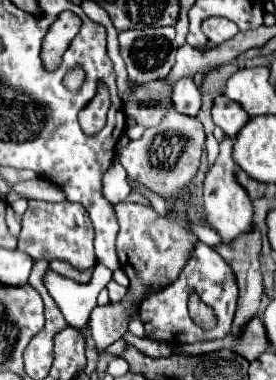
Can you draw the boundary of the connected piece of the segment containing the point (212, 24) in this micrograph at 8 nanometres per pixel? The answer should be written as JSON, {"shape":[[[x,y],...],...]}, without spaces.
{"shape":[[[211,16],[211,18],[207,18],[207,20],[201,24],[201,30],[203,30],[203,34],[207,36],[207,40],[209,40],[211,44],[221,44],[223,40],[233,38],[233,36],[239,32],[239,28],[237,28],[233,22],[229,22],[227,18],[221,18],[221,16]]]}

